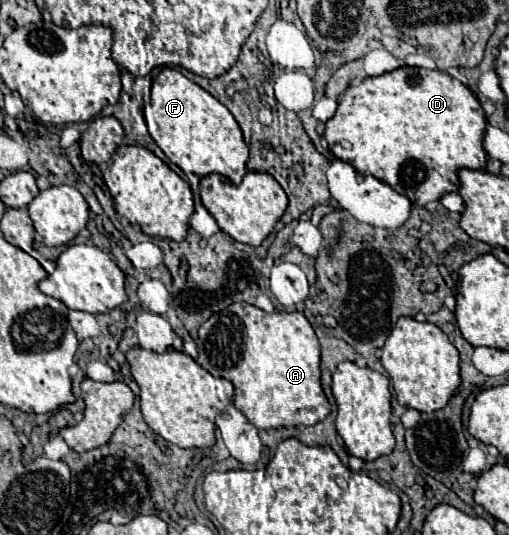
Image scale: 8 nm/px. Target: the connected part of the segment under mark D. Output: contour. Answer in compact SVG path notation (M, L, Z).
M401 66L381 76L365 78L341 94L337 112L325 126L325 140L335 158L351 164L361 174L381 178L381 182L393 186L393 190L405 194L417 206L439 200L443 194L457 192L459 168L483 170L487 164L487 154L483 150L487 126L485 112L467 86L441 70Z

